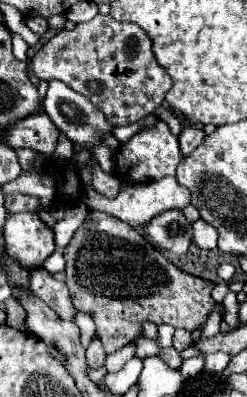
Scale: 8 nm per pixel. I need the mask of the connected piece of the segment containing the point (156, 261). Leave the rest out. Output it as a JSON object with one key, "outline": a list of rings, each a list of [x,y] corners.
{"outline":[[[99,210],[87,212],[85,222],[65,248],[65,260],[65,282],[69,286],[73,306],[79,312],[91,314],[107,354],[139,336],[141,320],[171,324],[191,332],[205,324],[207,314],[215,304],[211,300],[213,282],[181,272],[135,228]]]}

